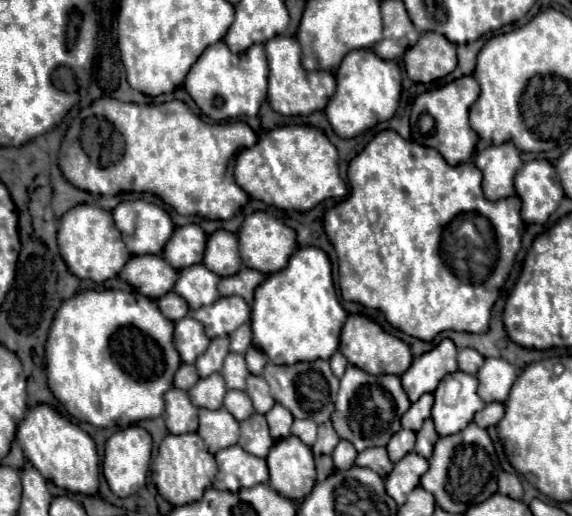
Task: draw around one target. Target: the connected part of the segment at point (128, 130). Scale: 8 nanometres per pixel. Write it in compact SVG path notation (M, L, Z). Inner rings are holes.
M102 97L102 99L98 99L98 101L94 101L91 106L92 110L89 109L86 112L86 118L90 111L96 117L103 117L108 120L114 127L118 133L122 133L122 137L124 137L124 143L126 143L126 153L124 153L124 157L111 166L102 166L96 165L96 163L92 163L90 161L90 157L88 157L88 161L86 162L86 171L82 173L82 177L80 177L80 189L84 189L84 191L88 191L88 193L96 193L96 195L116 195L118 191L138 191L138 193L154 193L154 195L158 195L164 203L168 203L172 209L176 209L180 215L200 215L200 217L206 217L206 219L232 219L234 215L236 215L236 211L238 209L242 209L246 203L248 203L248 195L246 195L246 191L244 189L240 189L238 185L236 185L236 181L234 181L234 157L236 157L236 151L238 149L246 149L252 147L254 143L256 143L256 133L244 123L244 121L228 121L228 123L204 123L184 101L170 101L170 103L151 103L151 104L136 104L136 103L122 103L122 101L118 101L118 99L110 99L110 97Z

